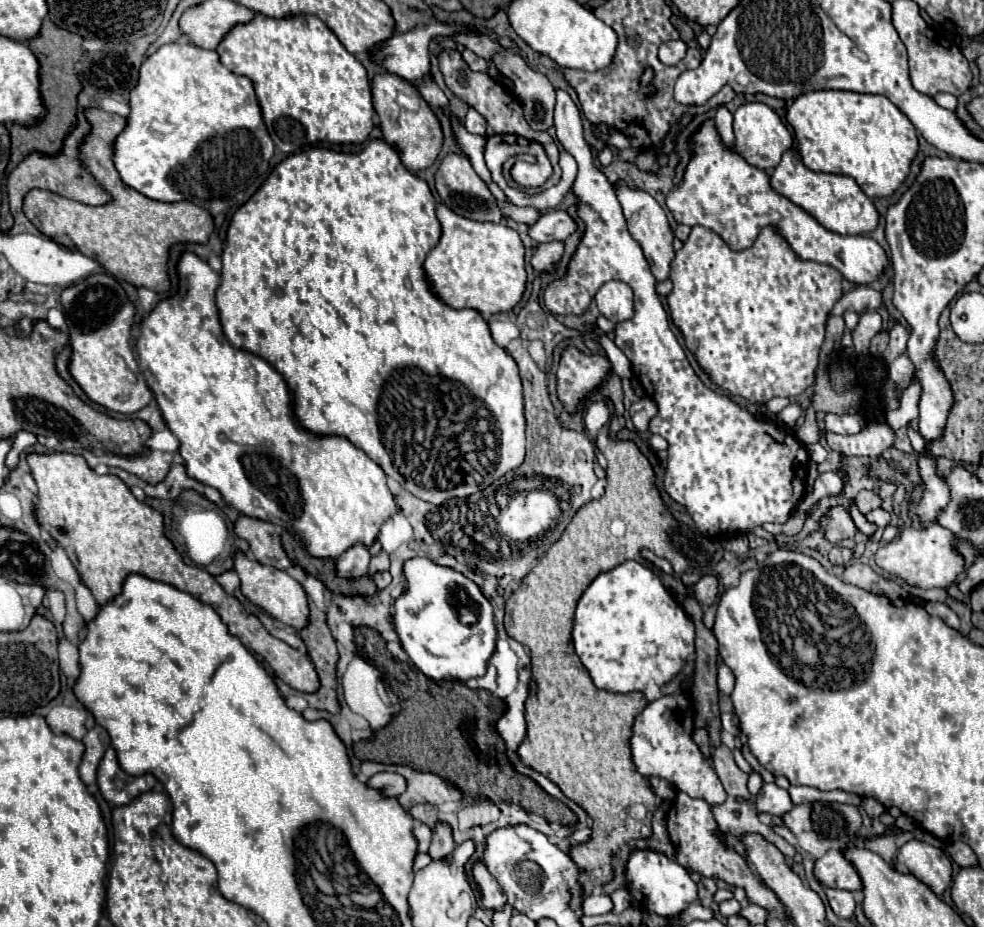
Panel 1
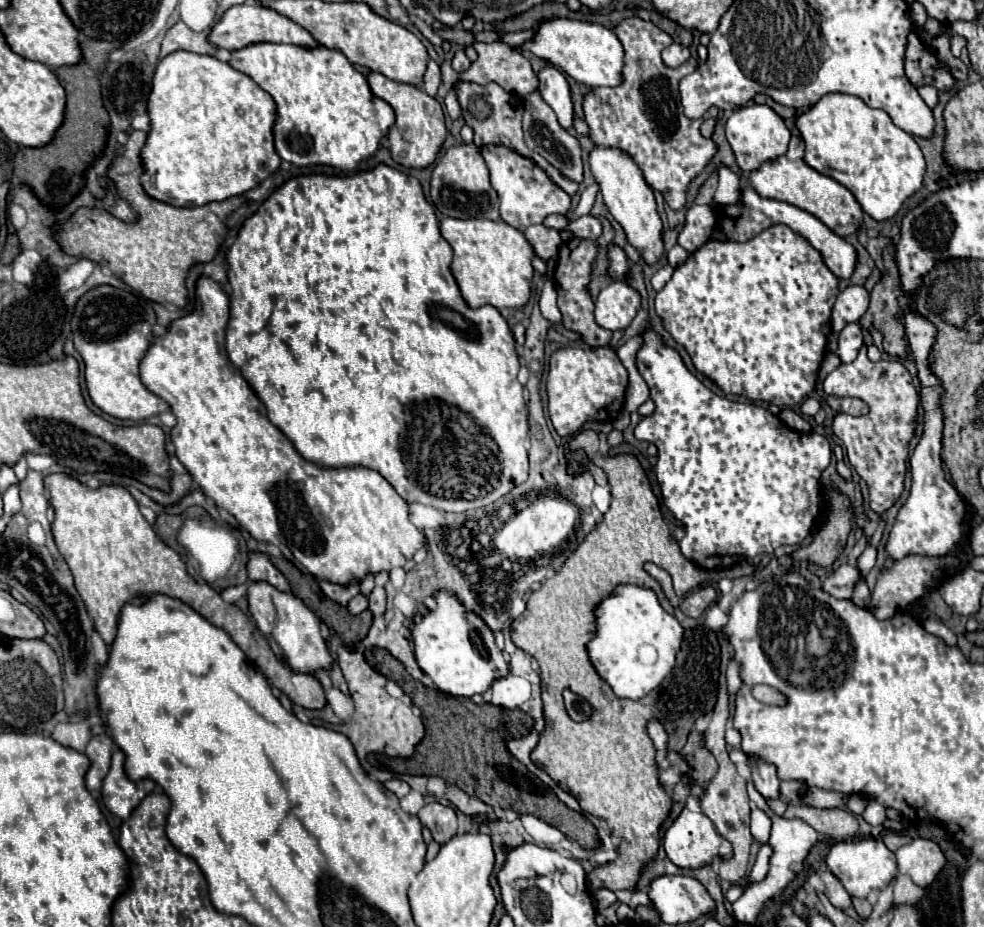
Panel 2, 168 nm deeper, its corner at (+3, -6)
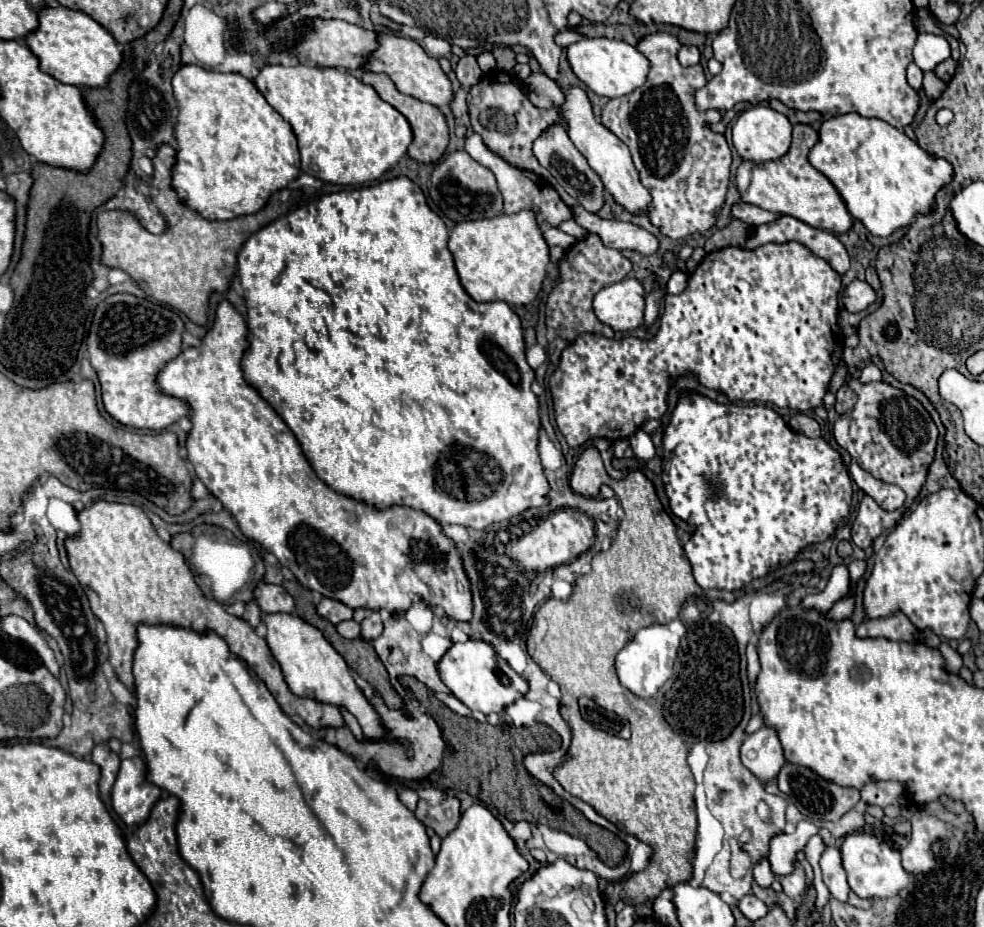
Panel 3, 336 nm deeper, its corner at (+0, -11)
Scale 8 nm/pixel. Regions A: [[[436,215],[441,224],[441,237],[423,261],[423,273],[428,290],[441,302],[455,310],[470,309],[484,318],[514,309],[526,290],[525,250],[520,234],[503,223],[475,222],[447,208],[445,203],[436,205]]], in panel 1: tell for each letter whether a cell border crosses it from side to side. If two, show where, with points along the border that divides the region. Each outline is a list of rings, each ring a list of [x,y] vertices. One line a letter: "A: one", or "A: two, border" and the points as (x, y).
A: one

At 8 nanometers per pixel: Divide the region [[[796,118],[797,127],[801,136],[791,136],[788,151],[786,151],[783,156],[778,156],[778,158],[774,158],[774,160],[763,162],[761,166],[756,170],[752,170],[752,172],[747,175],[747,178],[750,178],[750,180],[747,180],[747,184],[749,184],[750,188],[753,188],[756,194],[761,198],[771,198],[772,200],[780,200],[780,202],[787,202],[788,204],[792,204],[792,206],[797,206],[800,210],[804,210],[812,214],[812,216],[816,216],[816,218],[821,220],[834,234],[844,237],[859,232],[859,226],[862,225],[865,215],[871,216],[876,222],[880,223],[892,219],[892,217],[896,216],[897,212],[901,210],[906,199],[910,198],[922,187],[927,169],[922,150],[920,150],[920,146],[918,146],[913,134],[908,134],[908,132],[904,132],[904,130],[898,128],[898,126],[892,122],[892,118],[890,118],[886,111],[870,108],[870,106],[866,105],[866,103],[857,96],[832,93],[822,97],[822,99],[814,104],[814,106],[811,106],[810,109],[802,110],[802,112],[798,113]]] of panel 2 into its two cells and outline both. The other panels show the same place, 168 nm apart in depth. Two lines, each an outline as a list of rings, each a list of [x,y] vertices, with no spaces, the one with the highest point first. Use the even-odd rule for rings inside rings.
[[[832,93],[822,97],[810,109],[802,110],[796,118],[805,143],[804,162],[848,188],[865,215],[871,216],[876,222],[882,223],[896,216],[906,199],[922,187],[927,169],[922,150],[913,134],[898,128],[886,111],[870,108],[857,96]]]
[[[791,136],[788,151],[774,160],[763,162],[756,170],[748,173],[747,184],[761,198],[771,198],[797,206],[812,216],[816,216],[823,224],[840,237],[859,232],[865,212],[856,202],[856,198],[848,188],[836,182],[834,178],[814,170],[804,162],[805,143],[801,136]]]

